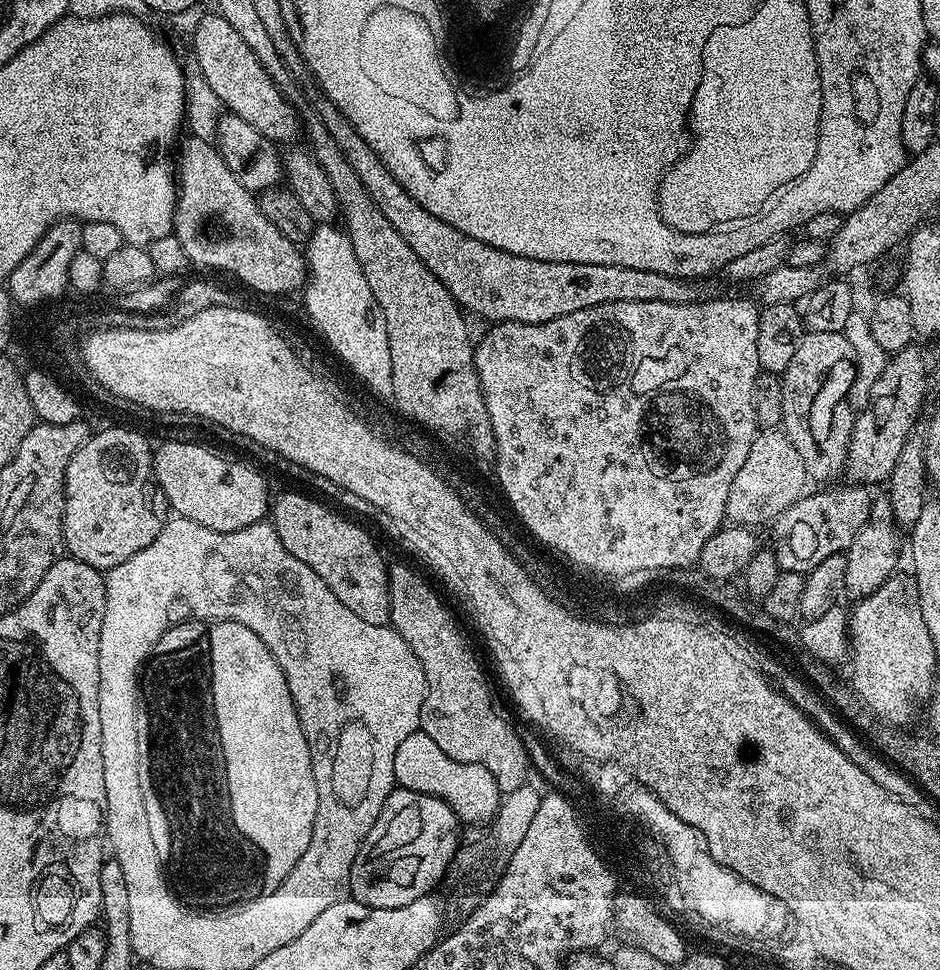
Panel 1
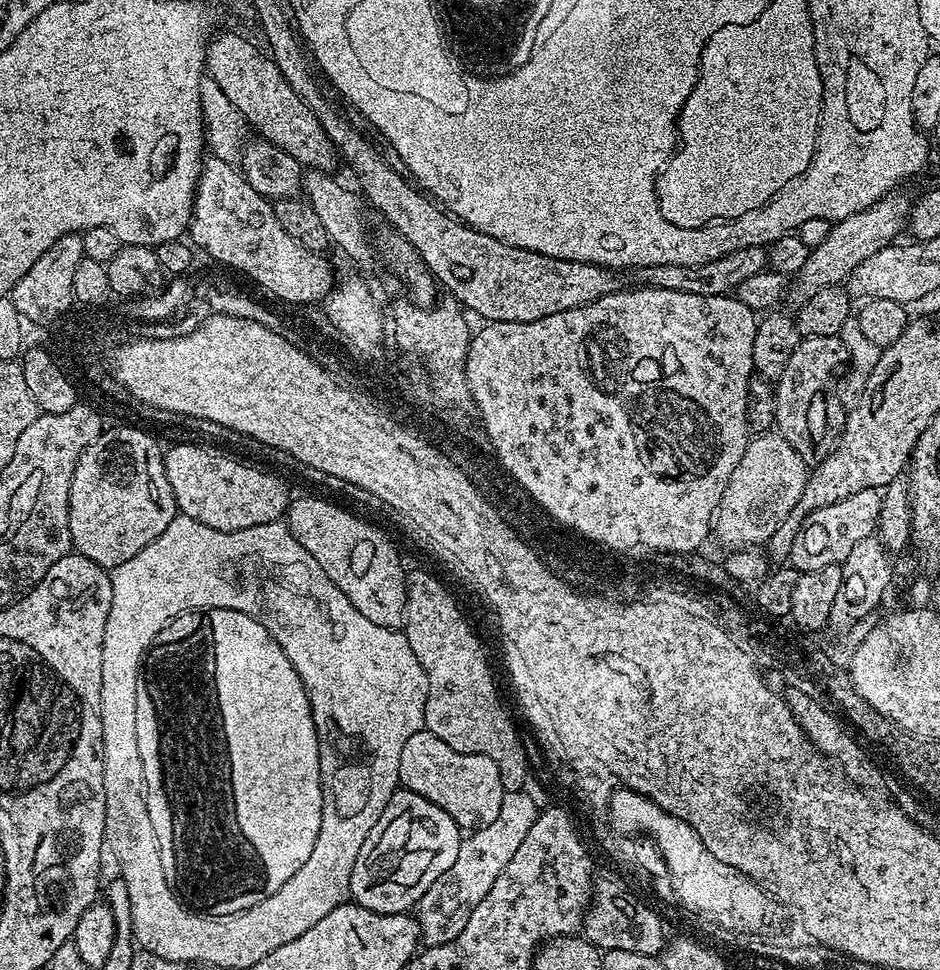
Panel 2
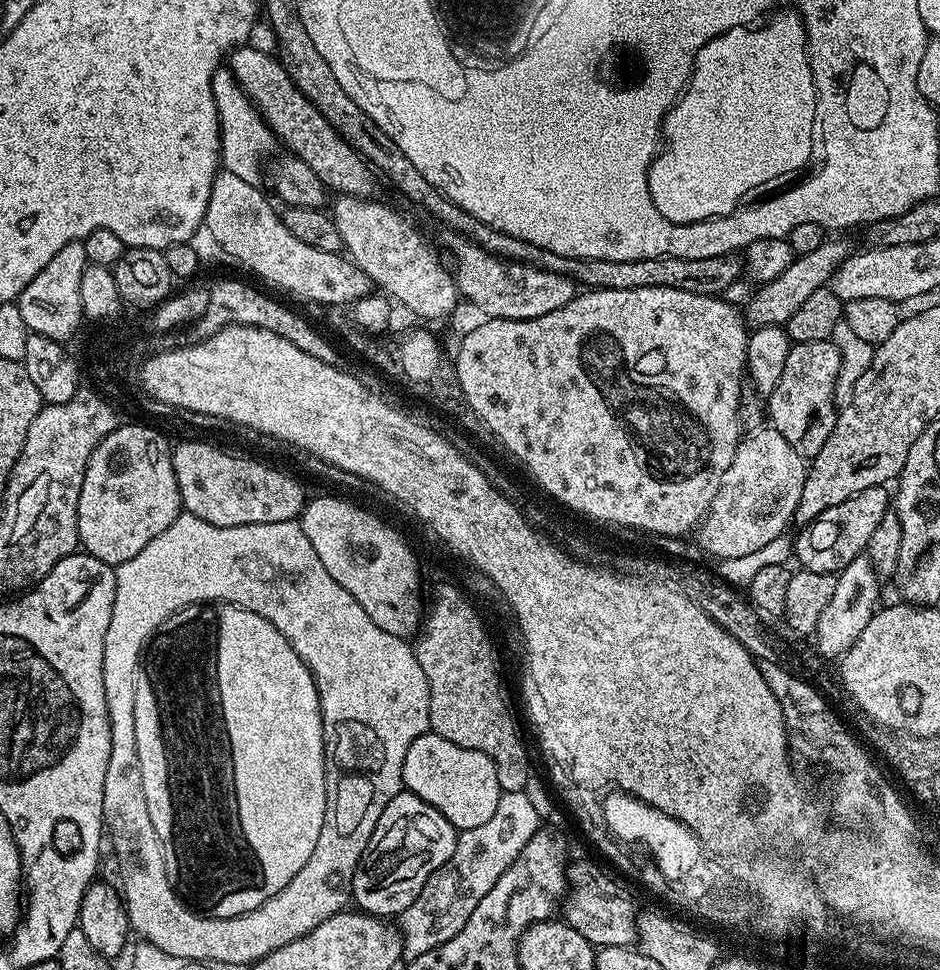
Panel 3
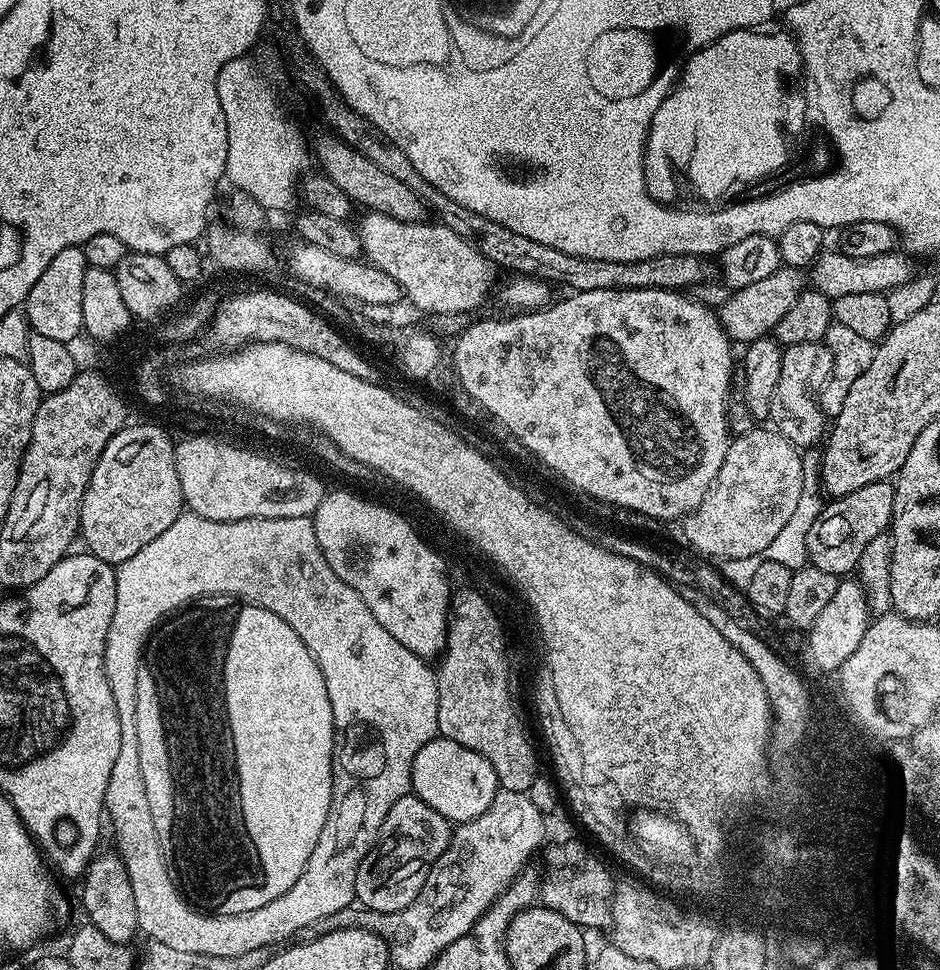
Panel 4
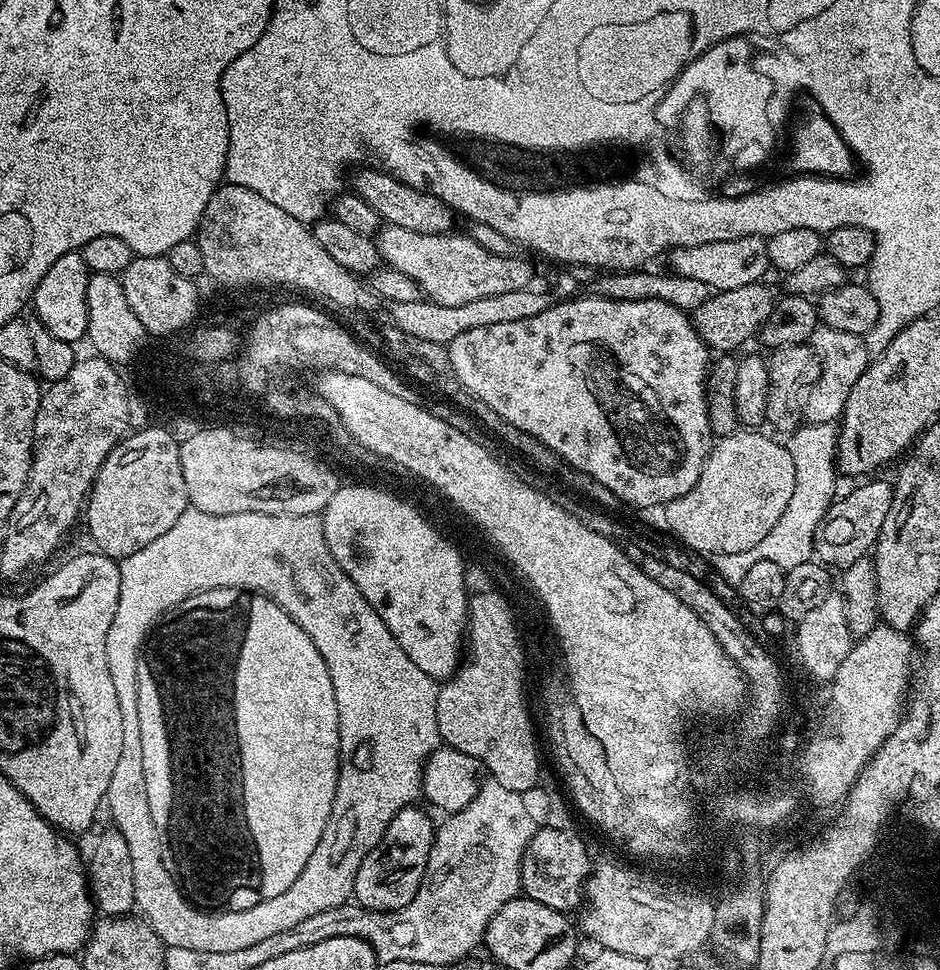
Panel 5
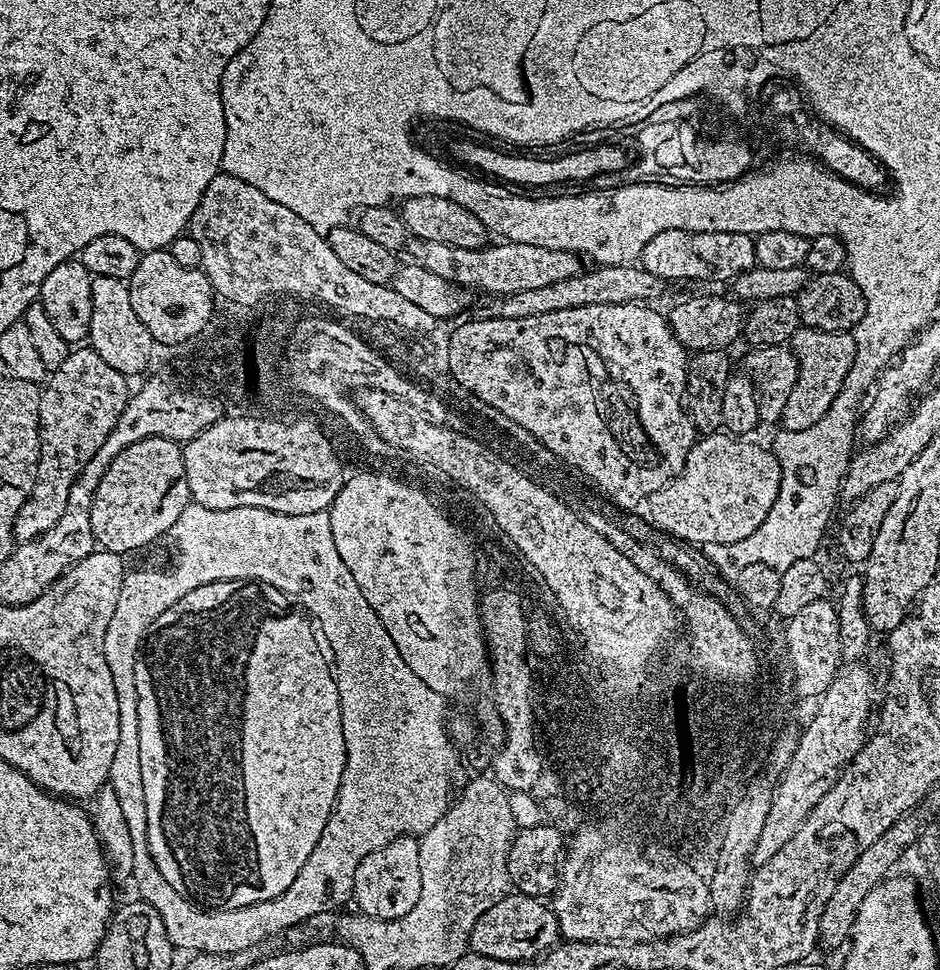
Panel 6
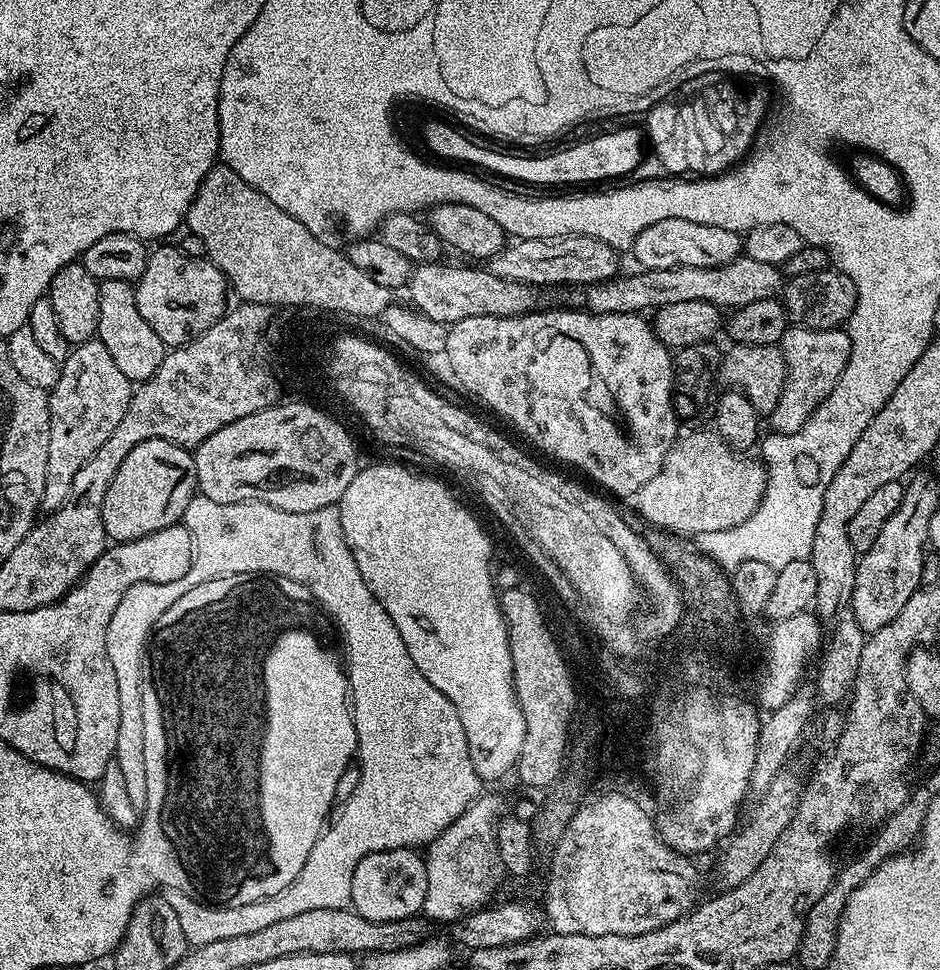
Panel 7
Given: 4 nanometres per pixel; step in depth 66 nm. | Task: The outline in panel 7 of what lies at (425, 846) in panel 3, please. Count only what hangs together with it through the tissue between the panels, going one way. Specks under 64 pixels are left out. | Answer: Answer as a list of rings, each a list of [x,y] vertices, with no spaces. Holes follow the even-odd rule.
[[[411,848],[382,850],[366,854],[354,870],[354,882],[350,882],[350,905],[353,912],[370,922],[405,920],[423,909],[426,898],[426,866],[424,856]]]

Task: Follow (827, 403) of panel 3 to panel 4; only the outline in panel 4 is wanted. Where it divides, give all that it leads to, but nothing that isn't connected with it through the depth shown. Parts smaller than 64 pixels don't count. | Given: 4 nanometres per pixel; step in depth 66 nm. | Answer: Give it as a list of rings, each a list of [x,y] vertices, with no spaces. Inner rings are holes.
[[[821,342],[784,348],[782,371],[778,373],[778,386],[774,386],[768,420],[775,431],[801,450],[808,450],[811,444],[825,439],[826,417],[820,408],[817,392],[831,375],[832,351],[827,344]]]

